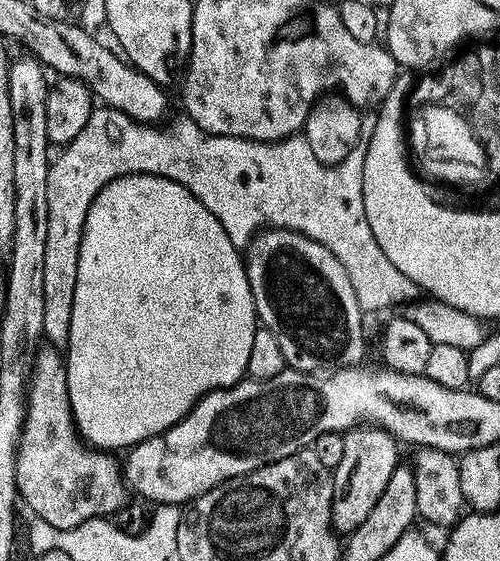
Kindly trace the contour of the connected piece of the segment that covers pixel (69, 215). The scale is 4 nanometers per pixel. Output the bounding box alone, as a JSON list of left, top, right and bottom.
[45,107,221,347]

